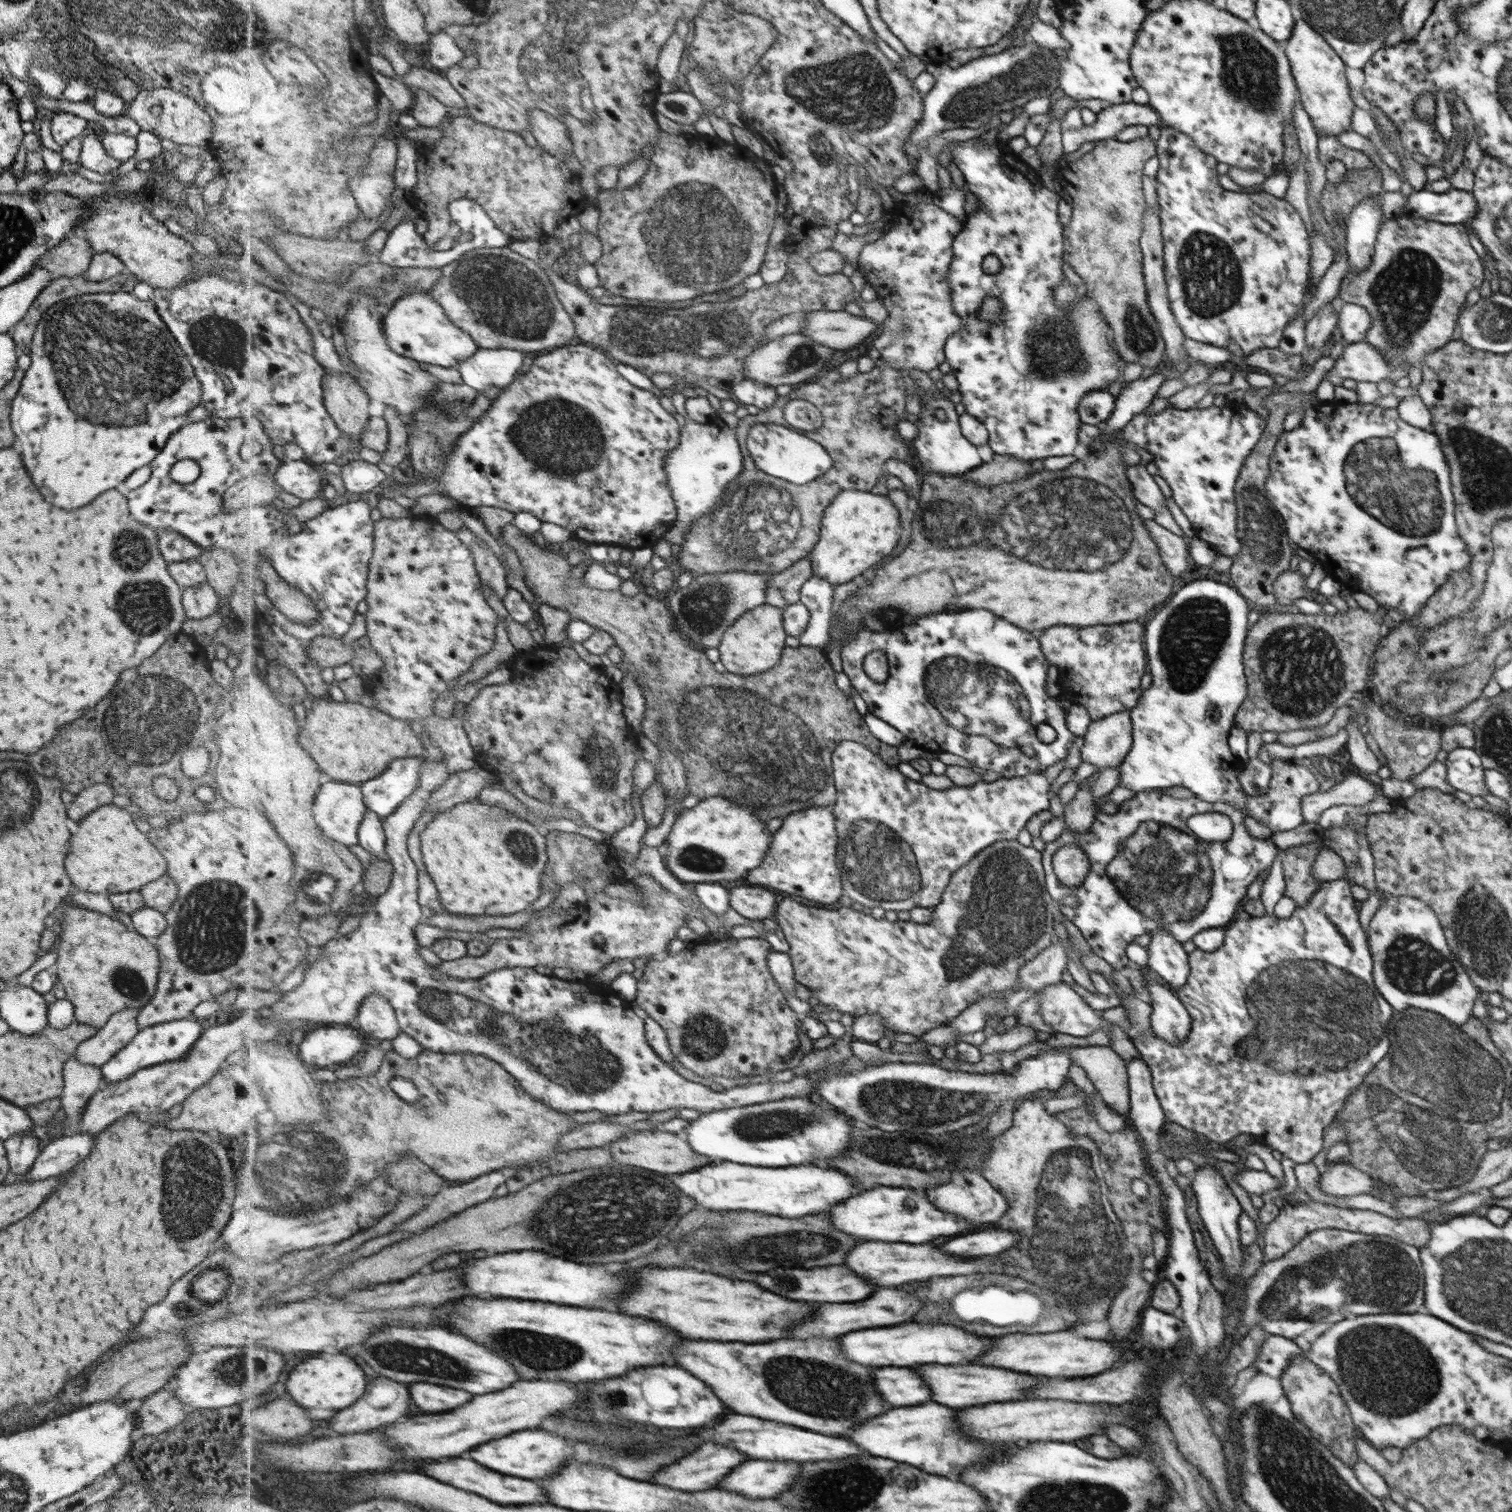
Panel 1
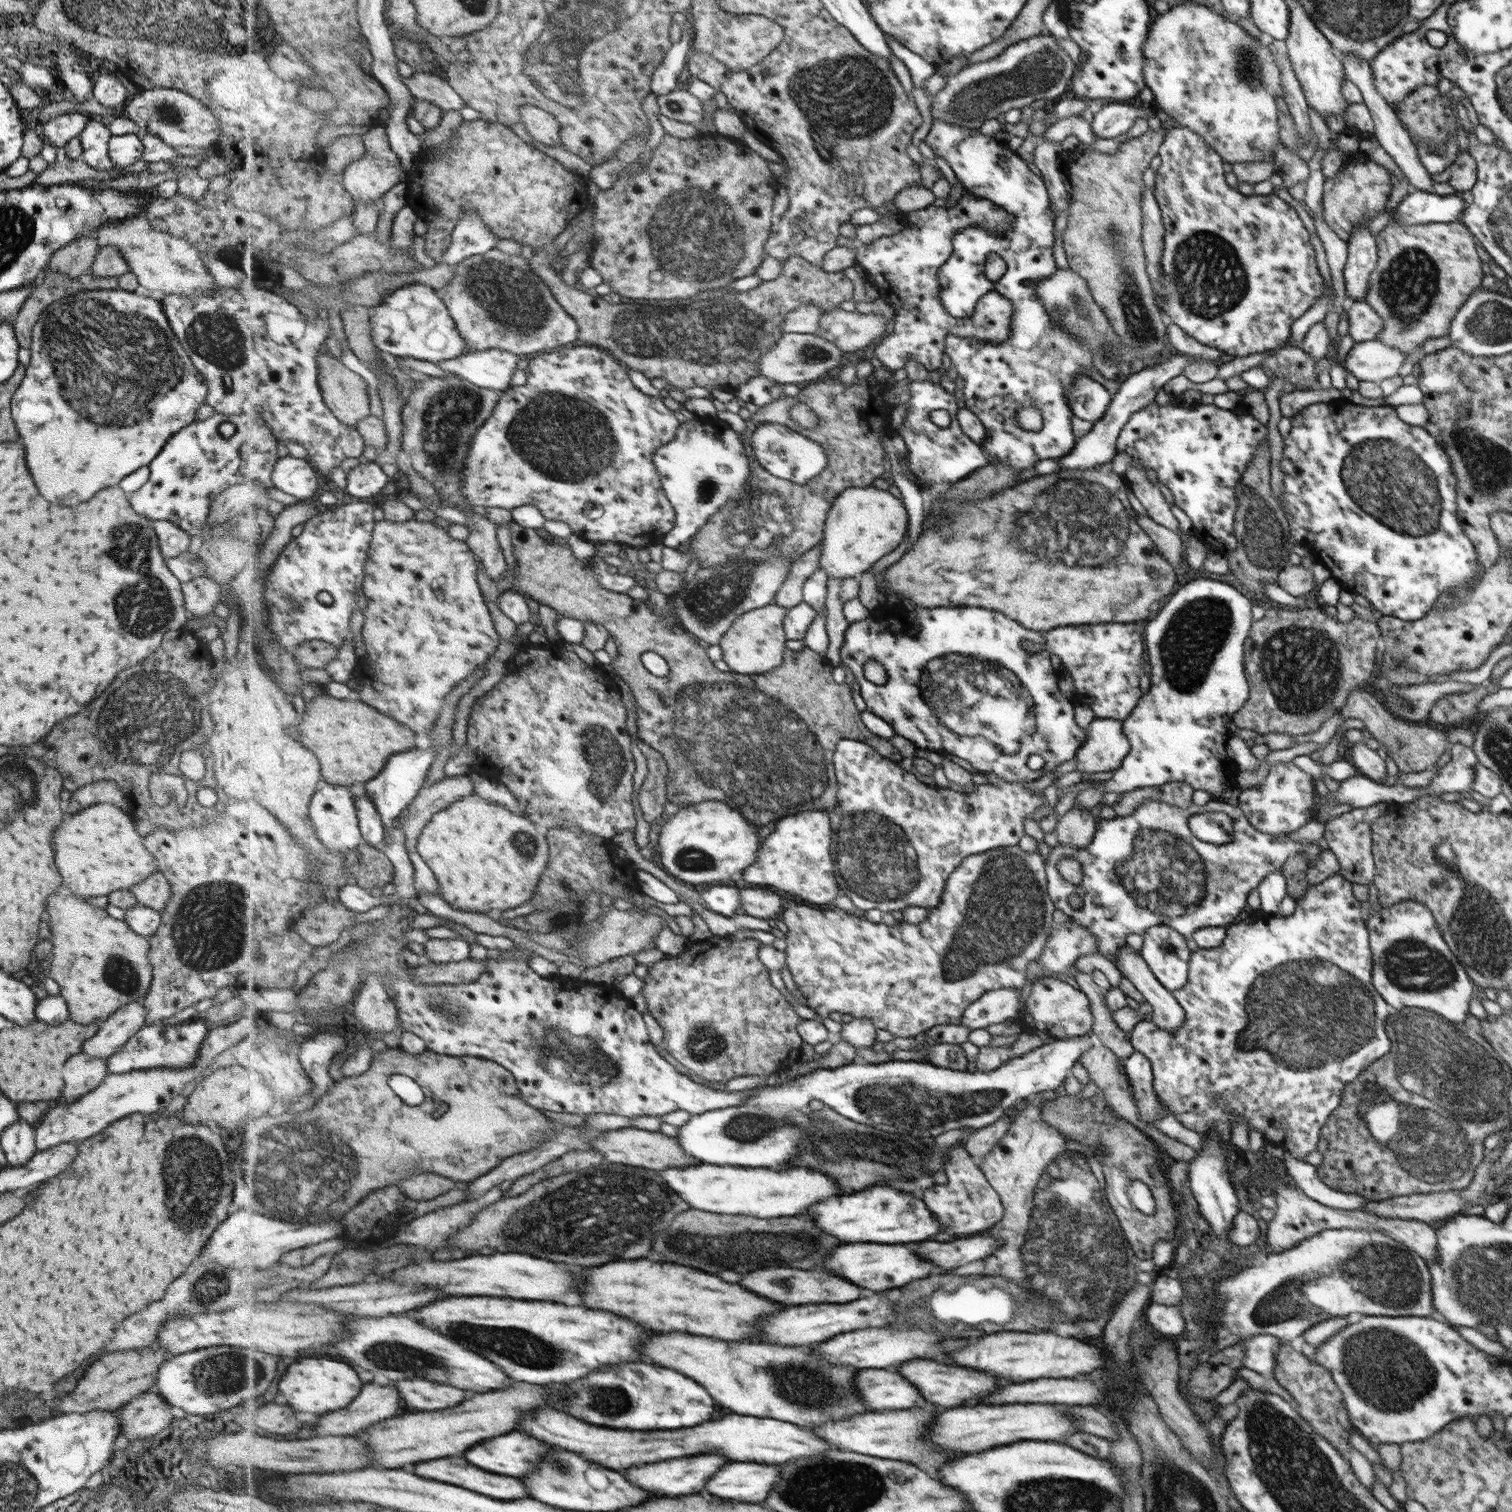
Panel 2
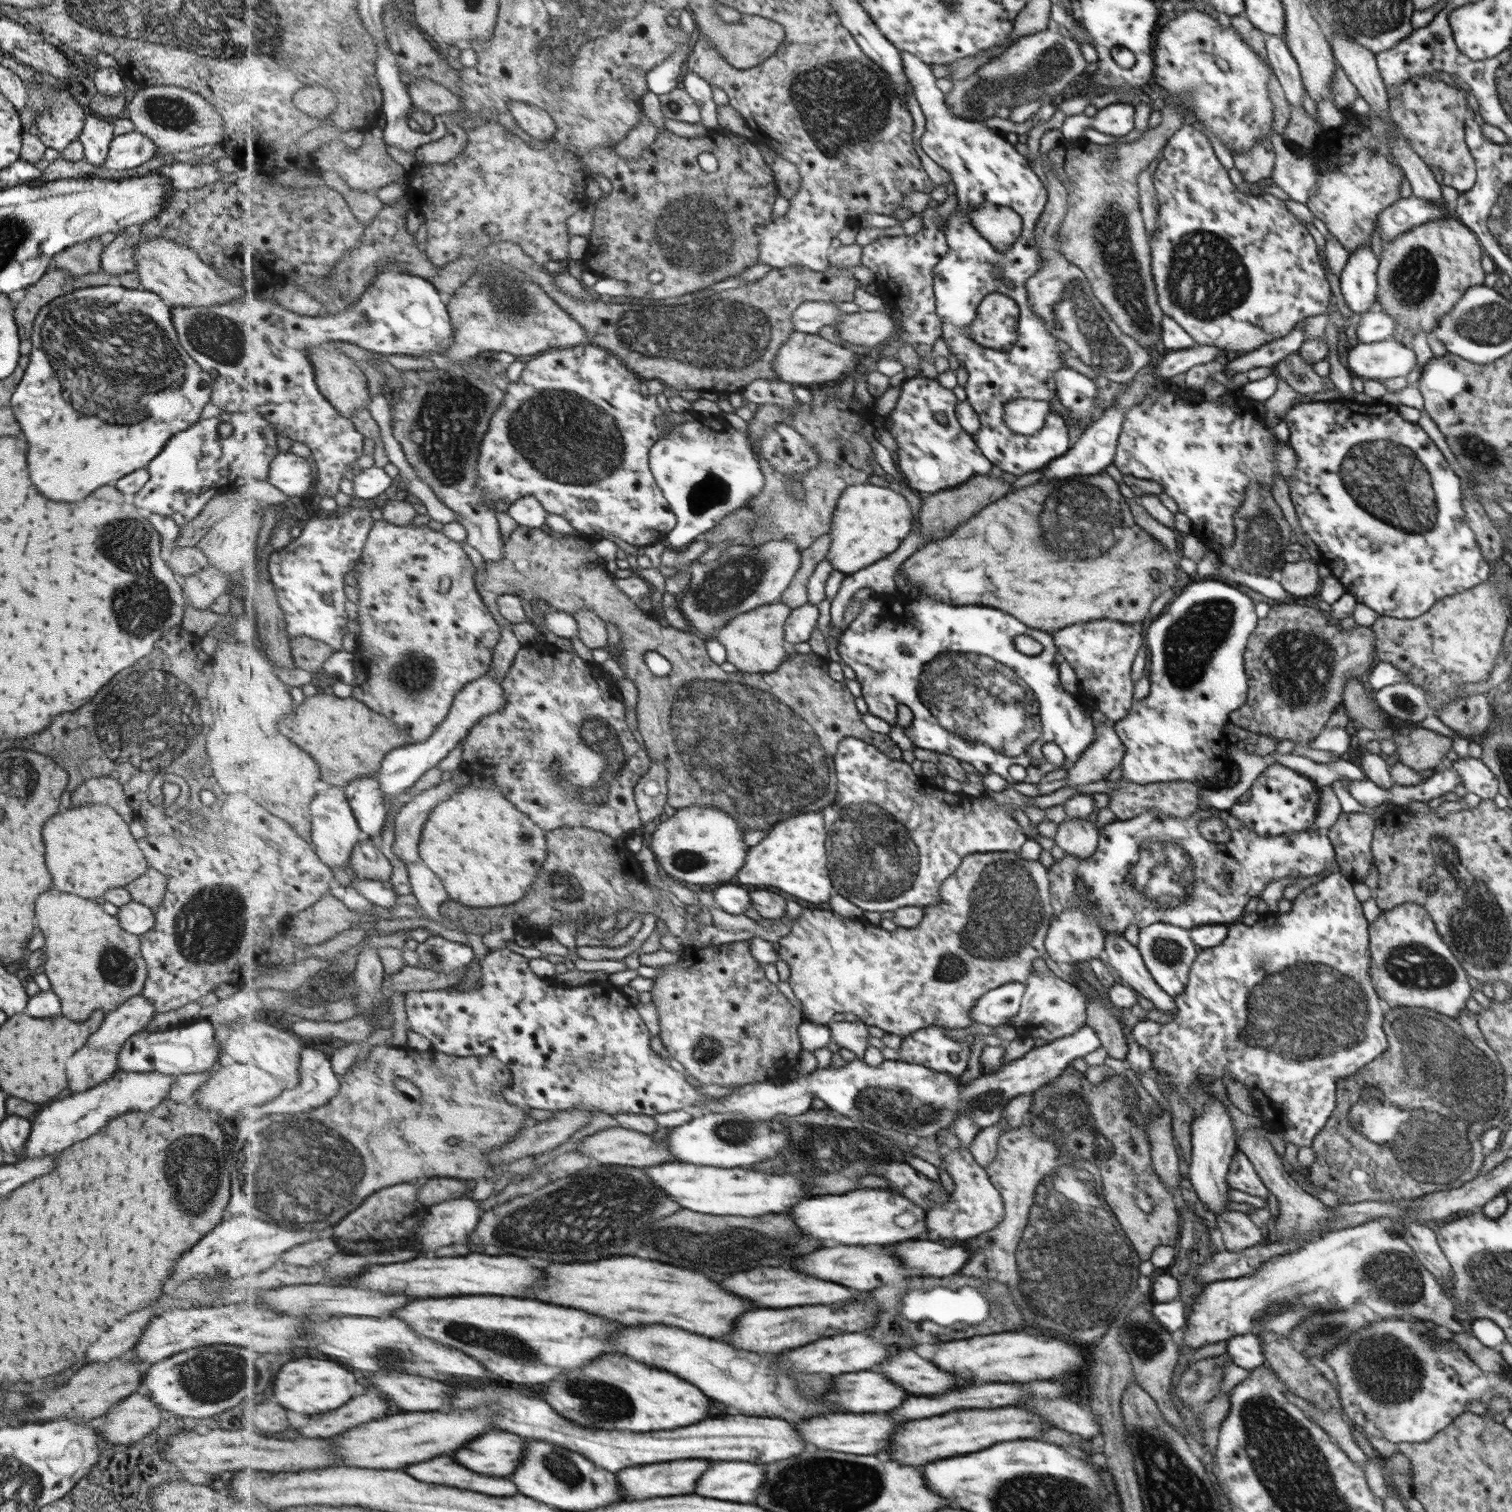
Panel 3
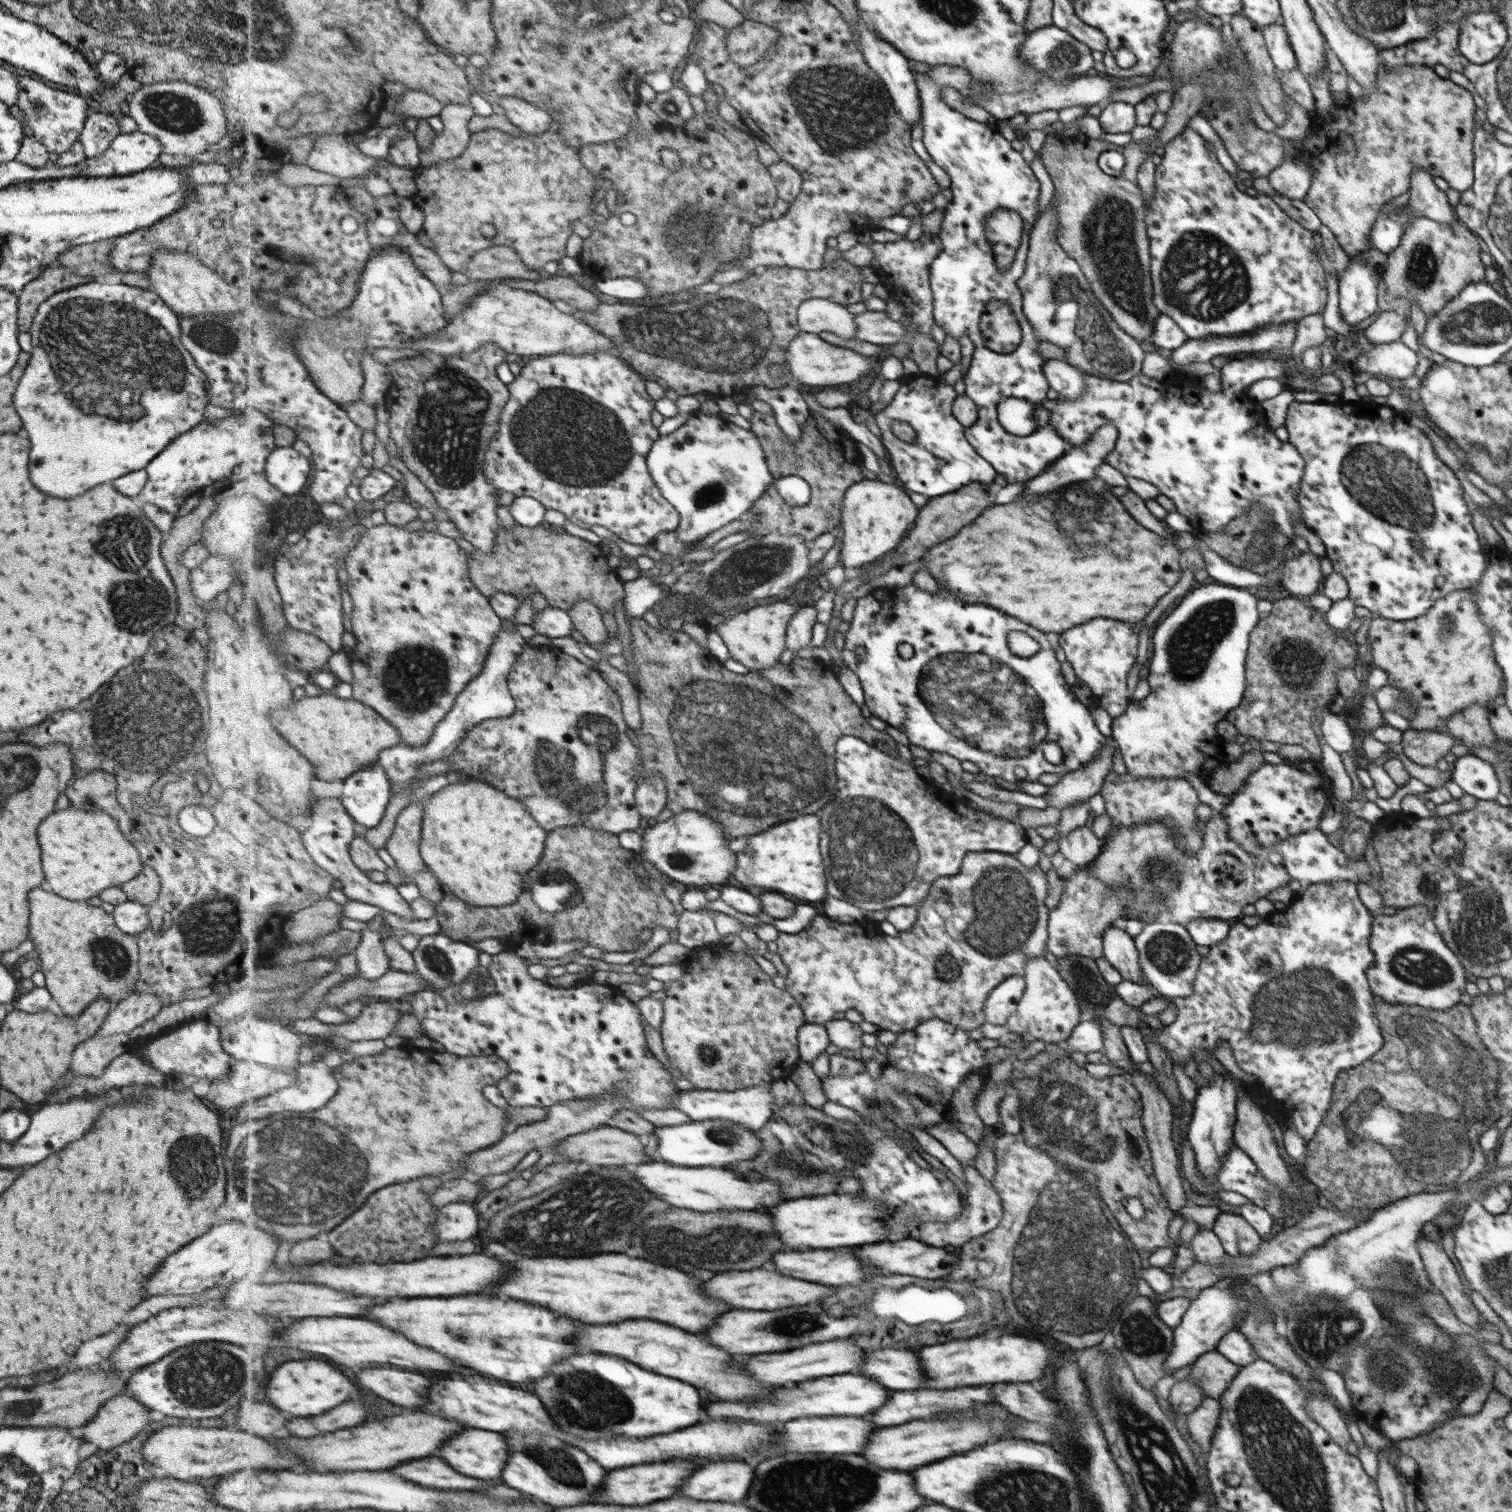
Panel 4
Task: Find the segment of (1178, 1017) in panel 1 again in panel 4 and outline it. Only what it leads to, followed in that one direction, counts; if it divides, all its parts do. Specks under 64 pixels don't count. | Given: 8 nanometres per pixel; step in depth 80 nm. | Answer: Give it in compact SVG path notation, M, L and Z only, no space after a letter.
M1115 924L1105 930L1103 957L1121 972L1124 979L1143 983L1138 949L1122 924Z

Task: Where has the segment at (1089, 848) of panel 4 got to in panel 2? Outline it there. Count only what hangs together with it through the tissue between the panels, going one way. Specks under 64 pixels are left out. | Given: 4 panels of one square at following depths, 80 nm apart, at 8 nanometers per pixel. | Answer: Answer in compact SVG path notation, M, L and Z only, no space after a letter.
M1072 808L1060 817L1055 826L1060 845L1070 845L1074 849L1084 849L1093 842L1097 830L1097 820L1089 809Z

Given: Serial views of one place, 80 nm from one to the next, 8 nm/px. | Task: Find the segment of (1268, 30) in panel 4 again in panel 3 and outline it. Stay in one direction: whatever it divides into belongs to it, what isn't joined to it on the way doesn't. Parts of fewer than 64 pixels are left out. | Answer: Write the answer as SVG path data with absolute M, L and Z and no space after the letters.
M1268 35L1265 39L1265 47L1268 60L1282 85L1286 100L1289 104L1303 108L1305 88L1299 73L1299 66L1286 44L1285 37Z

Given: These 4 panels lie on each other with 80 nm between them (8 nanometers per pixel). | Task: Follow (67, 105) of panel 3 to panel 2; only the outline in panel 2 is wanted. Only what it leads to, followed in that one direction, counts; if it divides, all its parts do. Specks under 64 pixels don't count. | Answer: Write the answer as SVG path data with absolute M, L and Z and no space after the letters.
M76 111L57 115L42 124L41 137L46 136L50 145L60 149L79 136L89 119L87 114Z

